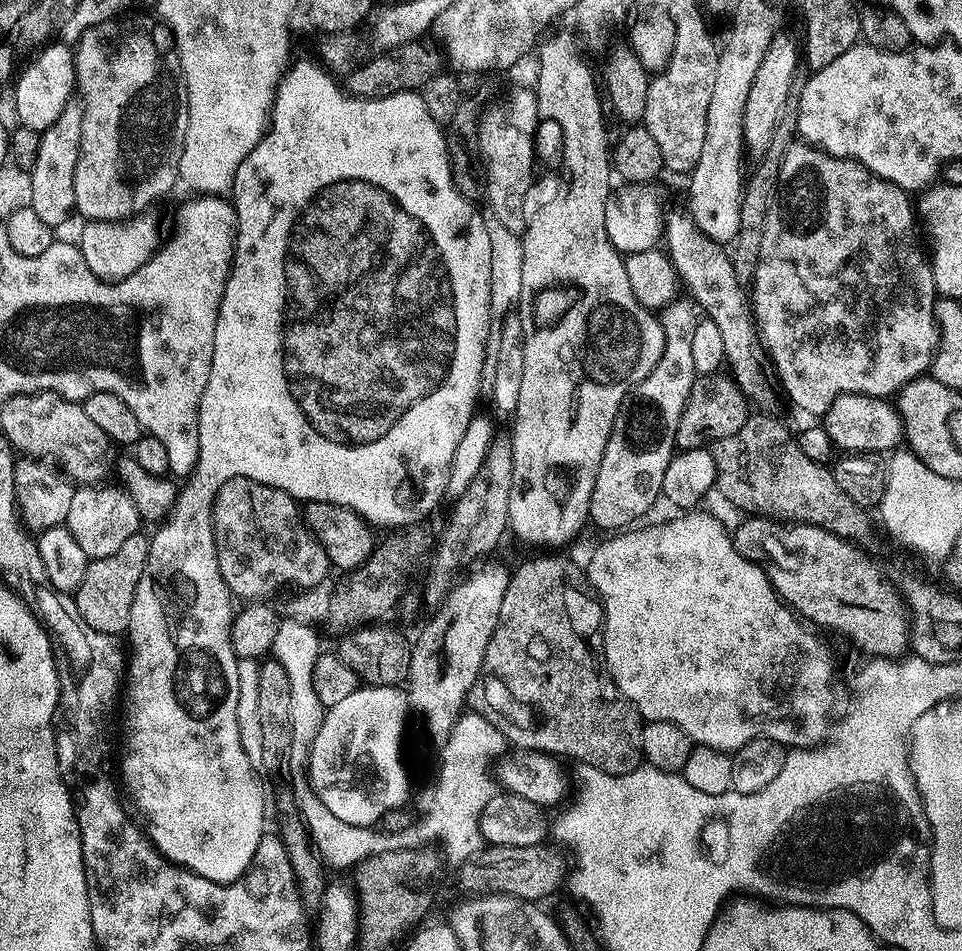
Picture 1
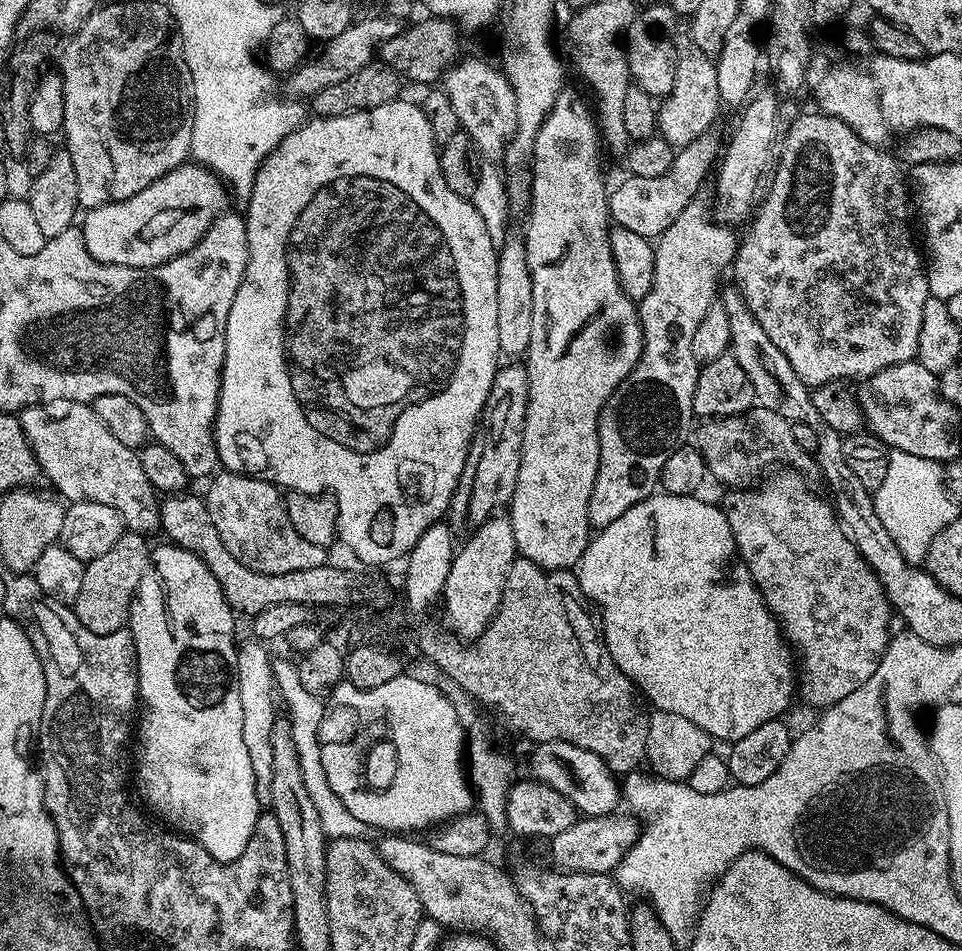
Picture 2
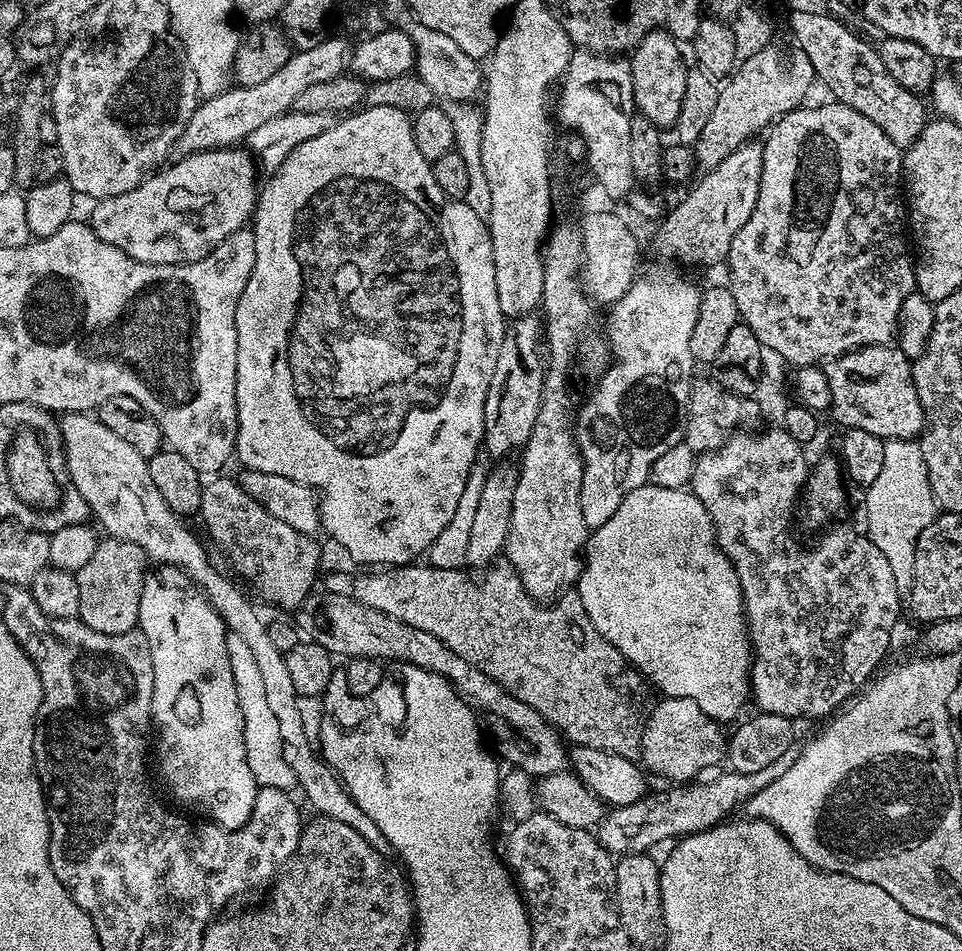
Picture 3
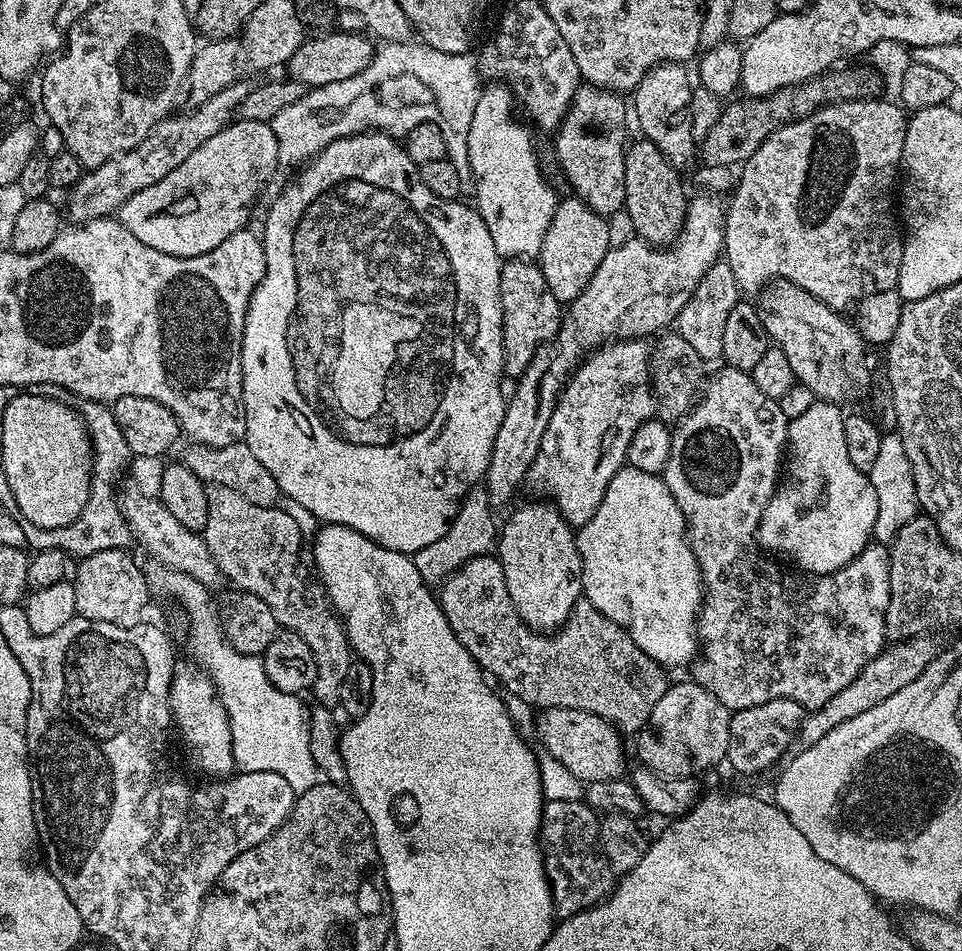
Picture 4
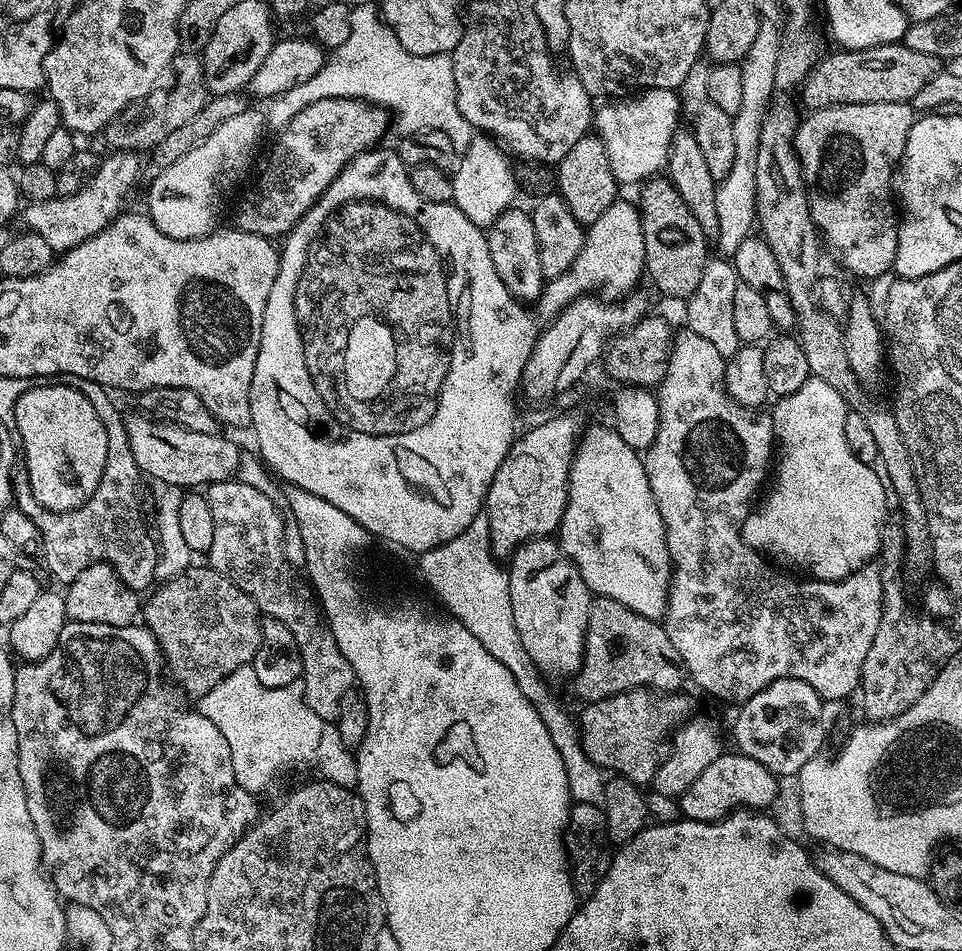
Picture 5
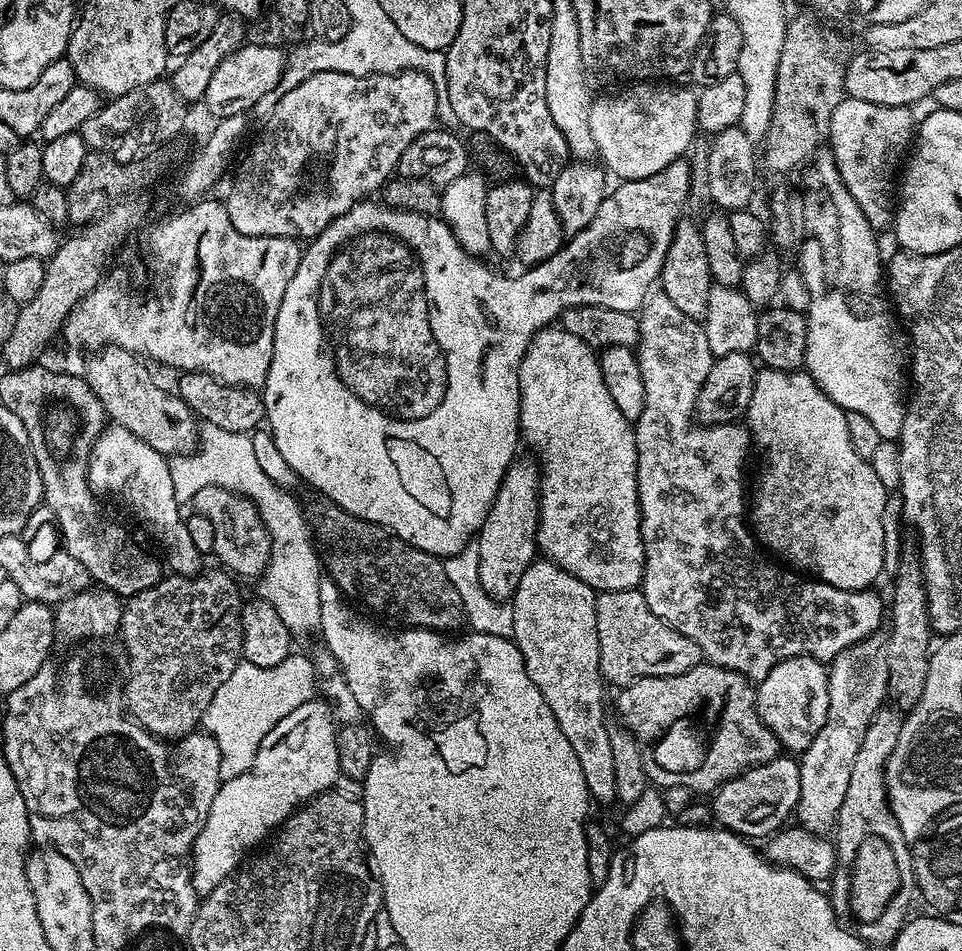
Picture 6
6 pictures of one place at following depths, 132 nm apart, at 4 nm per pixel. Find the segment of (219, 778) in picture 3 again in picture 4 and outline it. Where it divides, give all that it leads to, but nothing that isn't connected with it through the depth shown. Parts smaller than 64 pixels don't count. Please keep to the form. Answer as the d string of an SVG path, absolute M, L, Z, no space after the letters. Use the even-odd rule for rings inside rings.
M181 667L172 678L172 719L175 727L180 727L180 736L184 739L184 748L188 751L193 766L198 771L205 772L208 775L205 777L227 778L233 775L236 768L228 715L216 694L211 678L207 674L201 674L195 667L192 668Z

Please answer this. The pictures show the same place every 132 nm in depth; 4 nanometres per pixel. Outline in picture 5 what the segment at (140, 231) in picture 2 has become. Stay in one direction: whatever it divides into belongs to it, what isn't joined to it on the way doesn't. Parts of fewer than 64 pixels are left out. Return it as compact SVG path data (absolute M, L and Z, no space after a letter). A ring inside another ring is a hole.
M249 108L222 122L209 138L189 153L182 154L178 162L155 173L156 181L148 188L146 208L154 226L179 240L194 240L215 231L224 200L245 174L266 127L265 113L261 109Z

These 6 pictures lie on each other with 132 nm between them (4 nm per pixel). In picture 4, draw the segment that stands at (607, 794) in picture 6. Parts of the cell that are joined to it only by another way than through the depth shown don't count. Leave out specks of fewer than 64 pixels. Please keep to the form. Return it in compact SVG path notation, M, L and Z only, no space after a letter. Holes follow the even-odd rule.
M540 502L544 504L524 504L508 521L503 521L502 527L498 532L498 559L502 570L506 574L506 590L510 590L510 598L514 598L514 606L518 610L518 614L527 623L529 628L534 628L538 632L545 634L555 633L562 625L568 620L568 616L574 610L577 600L581 599L584 583L582 582L582 558L580 557L580 551L576 545L576 532L572 525L568 524L562 518L562 514L556 507L548 502Z

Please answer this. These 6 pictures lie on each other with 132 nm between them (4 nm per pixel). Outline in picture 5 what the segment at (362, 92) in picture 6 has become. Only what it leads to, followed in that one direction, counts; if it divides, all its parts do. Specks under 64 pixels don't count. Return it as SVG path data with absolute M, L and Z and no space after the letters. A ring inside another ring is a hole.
M322 98L322 102L314 102L306 106L279 133L276 145L268 156L268 165L260 172L256 180L256 189L248 192L240 200L236 208L235 227L242 232L267 236L269 238L283 238L288 235L298 221L318 202L320 195L328 189L330 182L343 170L358 154L368 152L377 147L384 136L384 131L390 128L390 116L385 109L363 100L347 100L346 98Z

